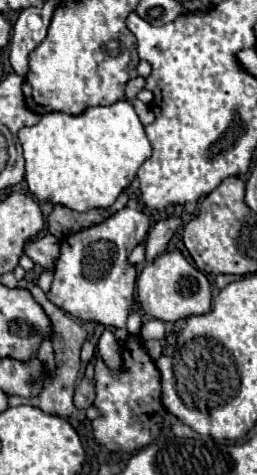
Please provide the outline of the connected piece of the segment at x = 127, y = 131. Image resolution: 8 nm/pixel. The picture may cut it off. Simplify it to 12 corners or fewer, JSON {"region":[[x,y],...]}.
{"region":[[130,101],[22,127],[40,201],[110,207],[152,153]]}

